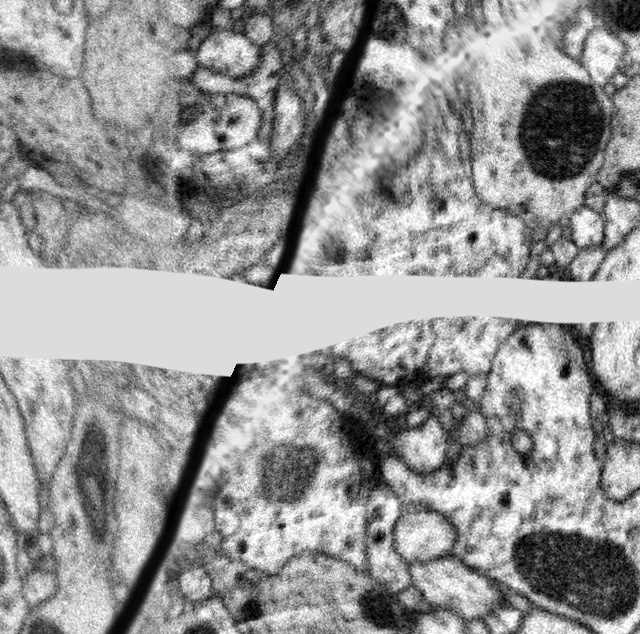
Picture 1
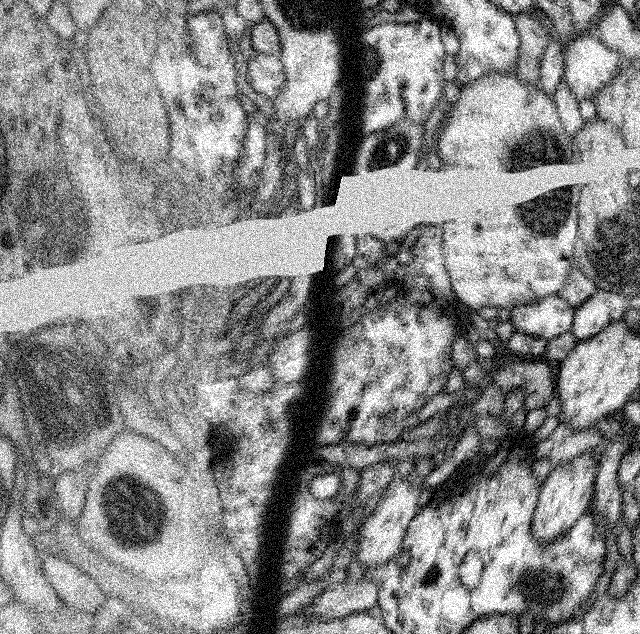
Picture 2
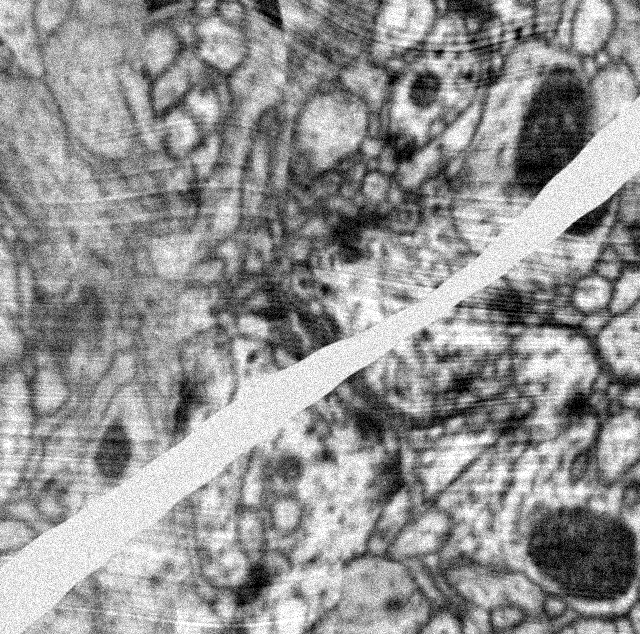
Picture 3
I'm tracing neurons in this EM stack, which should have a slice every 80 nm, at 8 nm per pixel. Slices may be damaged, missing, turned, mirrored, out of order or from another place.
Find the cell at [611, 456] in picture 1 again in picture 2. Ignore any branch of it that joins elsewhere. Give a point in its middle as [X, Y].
[566, 496]

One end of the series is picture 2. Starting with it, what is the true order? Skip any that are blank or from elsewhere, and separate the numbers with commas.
2, 3, 1

